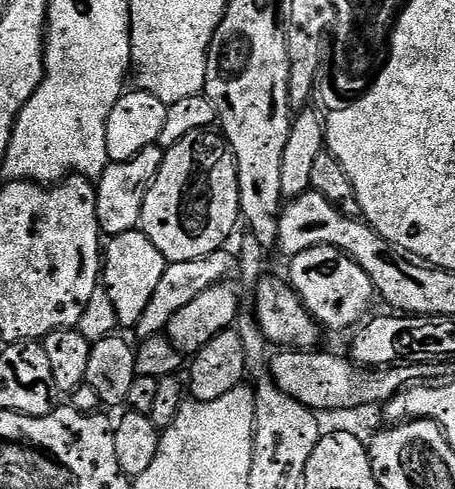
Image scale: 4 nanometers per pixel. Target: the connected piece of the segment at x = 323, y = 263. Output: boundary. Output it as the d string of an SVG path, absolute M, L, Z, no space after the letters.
M323 245L310 247L310 251L302 251L297 257L291 258L289 265L292 266L286 274L287 280L304 302L308 313L325 330L351 330L365 320L364 312L371 307L372 297L374 301L374 290L370 275L366 275L366 271L358 267L355 259L332 245Z

